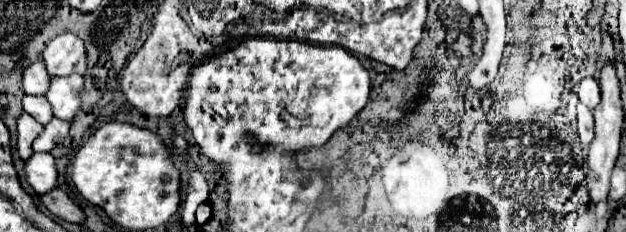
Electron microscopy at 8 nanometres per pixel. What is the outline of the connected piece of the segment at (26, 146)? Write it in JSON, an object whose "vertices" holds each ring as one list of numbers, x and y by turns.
{"vertices":[[23,113,17,121,17,129,19,129,19,137,17,137,17,151,21,155,21,159,29,159,33,155,33,139,37,139,37,135,41,135,43,125,37,123,29,113]]}

